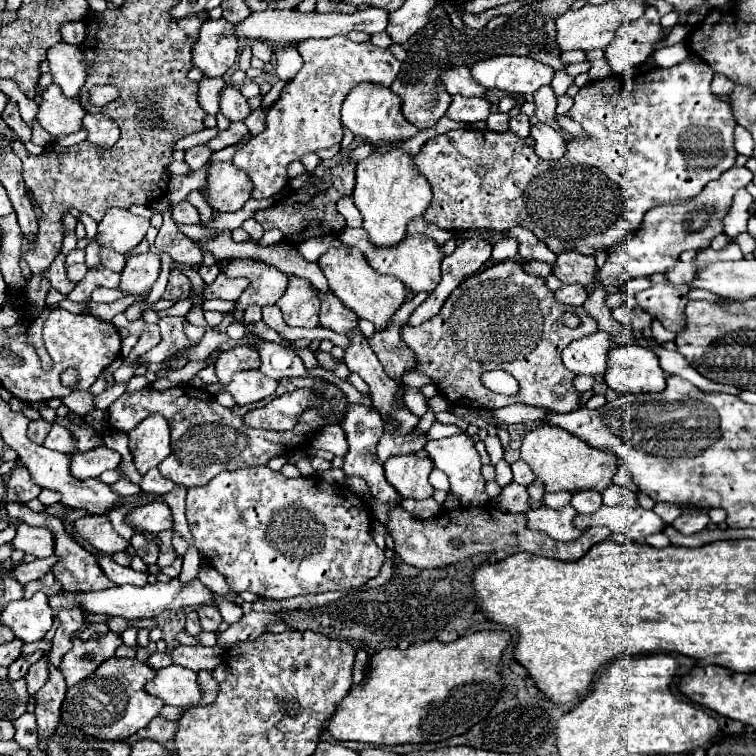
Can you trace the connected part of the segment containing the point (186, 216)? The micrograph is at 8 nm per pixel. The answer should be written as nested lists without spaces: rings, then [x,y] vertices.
[[[184,200],[174,206],[174,220],[178,224],[198,224],[200,216],[198,216],[198,210],[188,200]]]

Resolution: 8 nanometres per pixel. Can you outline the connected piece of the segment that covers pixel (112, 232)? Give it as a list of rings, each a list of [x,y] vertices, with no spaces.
[[[110,208],[102,222],[98,224],[96,238],[102,246],[108,246],[120,254],[126,254],[134,246],[142,242],[150,220],[142,216],[134,216],[124,208]]]

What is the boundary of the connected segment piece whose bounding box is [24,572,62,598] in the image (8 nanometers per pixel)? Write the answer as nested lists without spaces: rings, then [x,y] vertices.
[[[48,572],[48,574],[44,574],[42,578],[38,578],[36,582],[28,582],[28,584],[24,586],[24,598],[32,598],[34,592],[46,592],[48,596],[54,596],[54,594],[58,594],[60,590],[62,590],[60,582],[56,582],[56,580],[52,578],[52,574]]]

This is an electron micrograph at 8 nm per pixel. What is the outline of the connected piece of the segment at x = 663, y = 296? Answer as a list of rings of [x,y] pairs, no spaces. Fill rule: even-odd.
[[[662,282],[662,284],[650,286],[644,292],[638,292],[636,302],[654,318],[662,322],[670,322],[670,324],[664,324],[668,330],[680,332],[684,328],[686,292],[688,292],[686,284],[674,286],[670,282]]]

